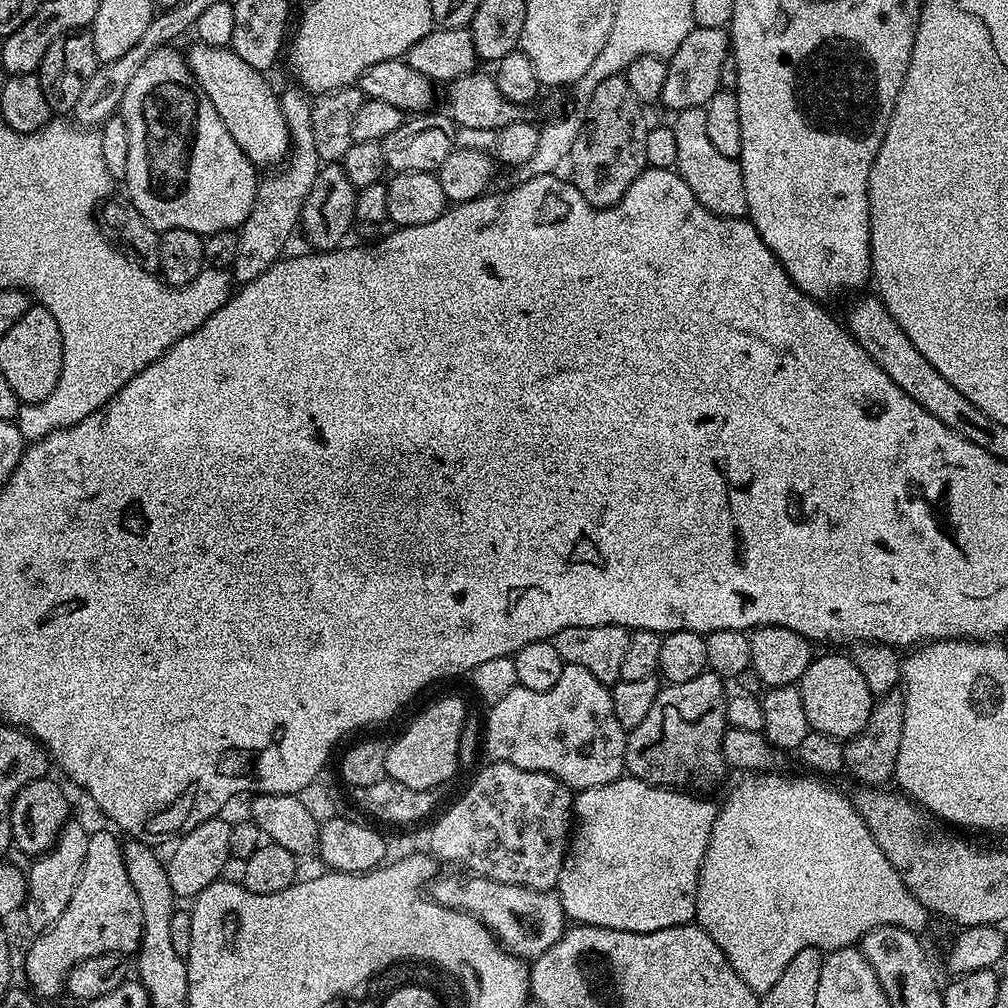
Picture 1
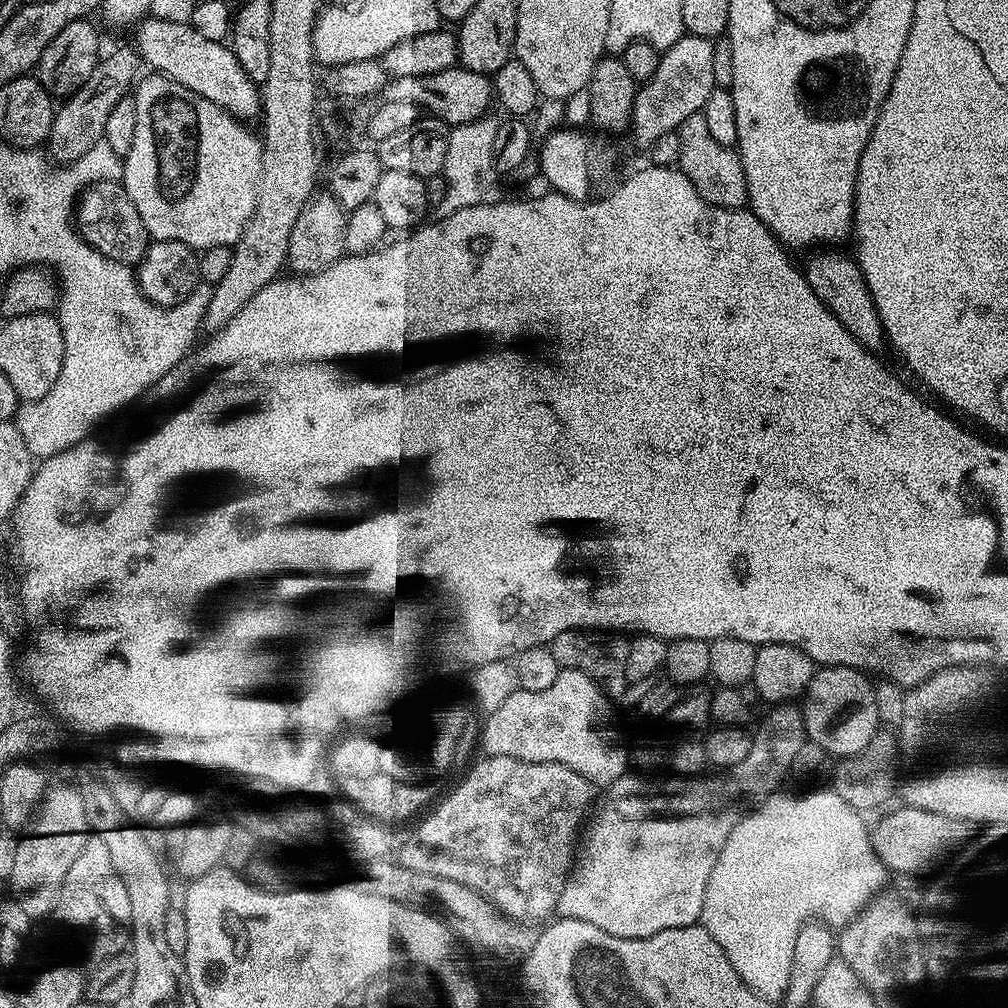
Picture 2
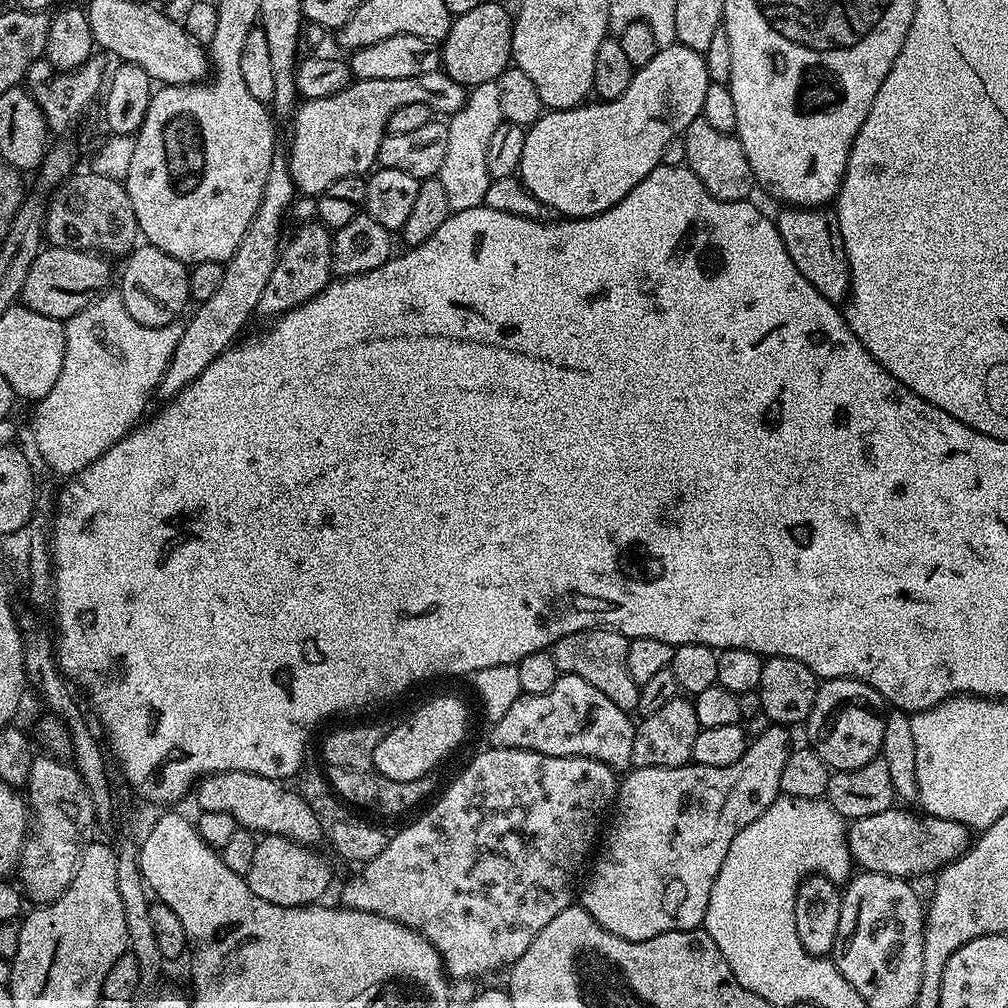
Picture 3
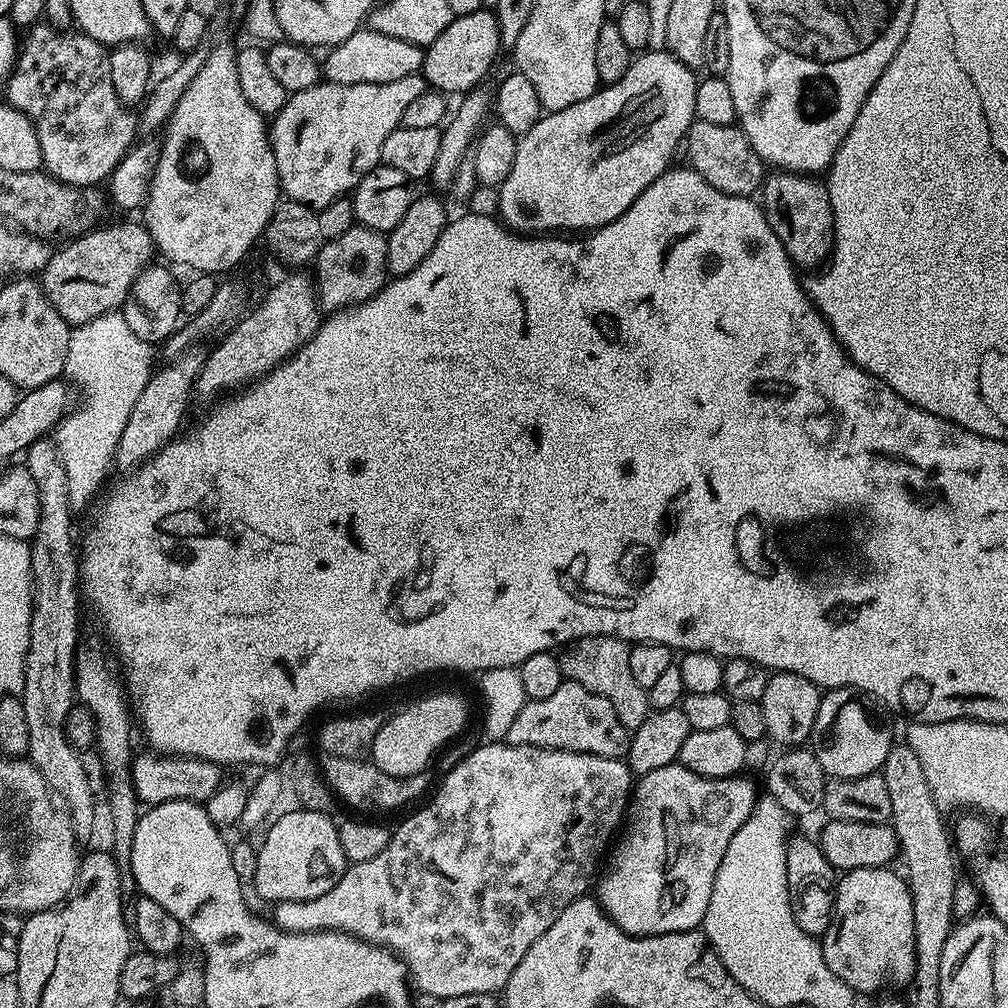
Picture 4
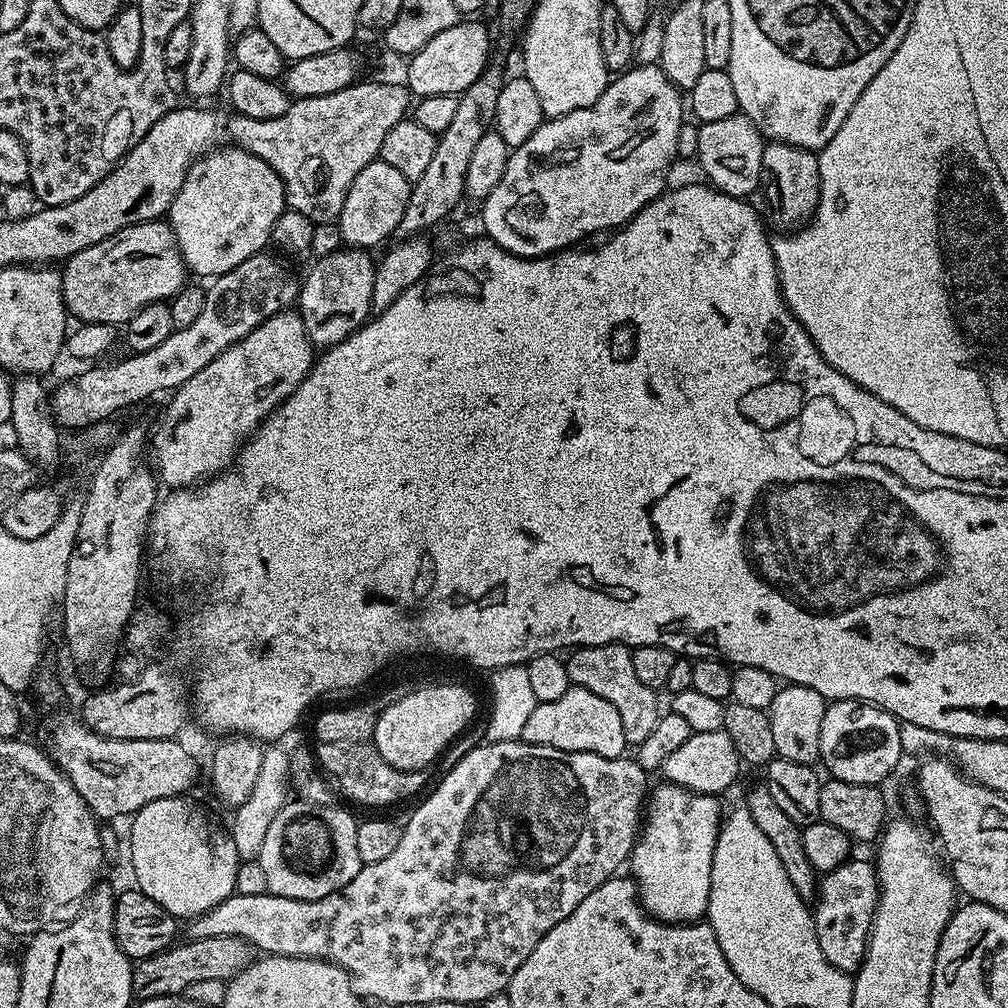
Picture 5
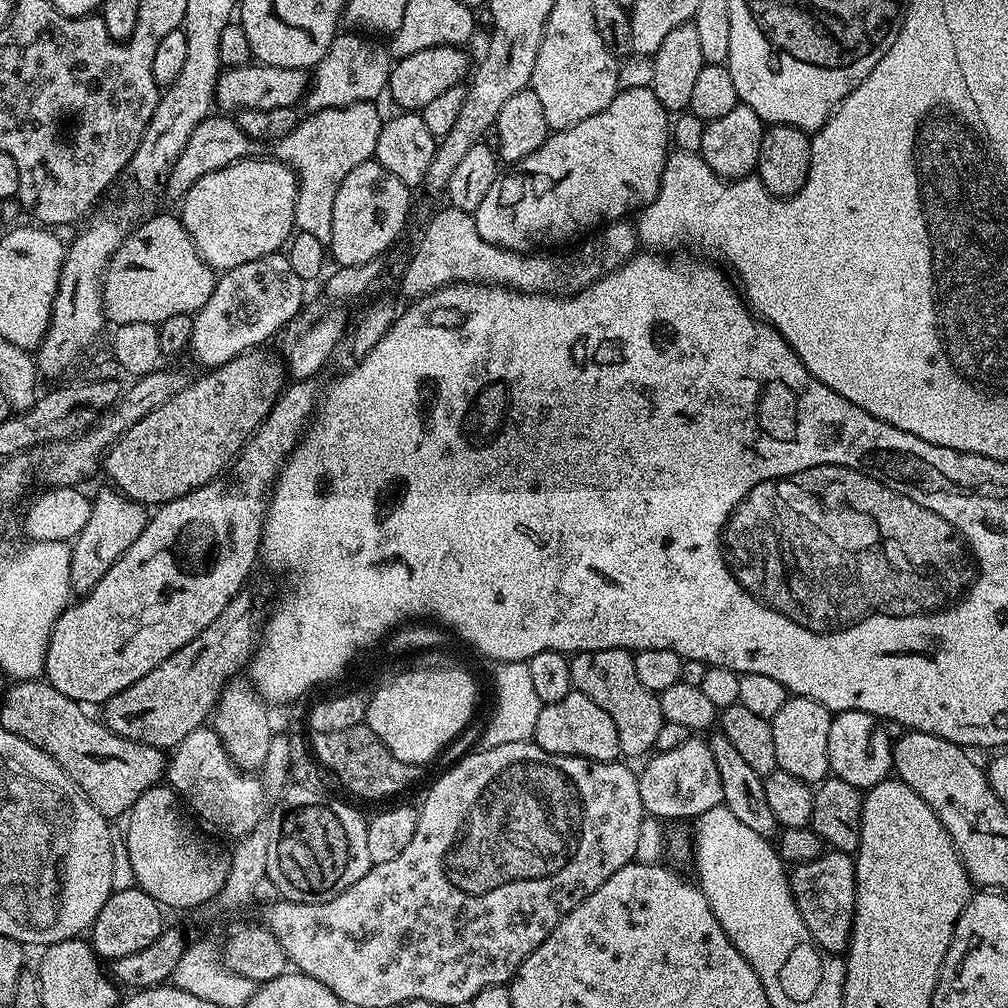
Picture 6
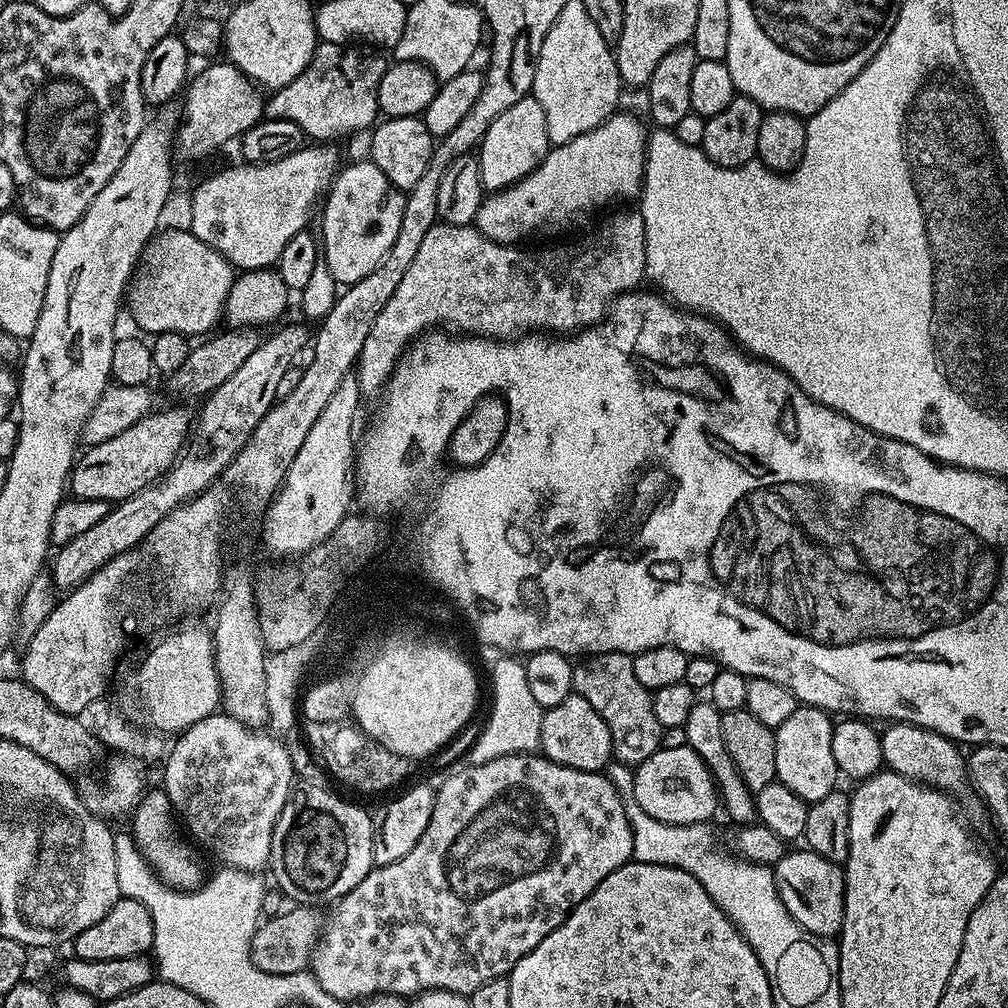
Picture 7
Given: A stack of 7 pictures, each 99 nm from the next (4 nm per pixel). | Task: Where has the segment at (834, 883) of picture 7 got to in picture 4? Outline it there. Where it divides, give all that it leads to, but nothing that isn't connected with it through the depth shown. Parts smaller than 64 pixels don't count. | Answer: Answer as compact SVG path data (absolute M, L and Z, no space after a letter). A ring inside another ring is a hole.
M891 867L855 868L843 873L836 882L836 905L830 926L822 937L826 966L846 982L853 992L876 992L887 984L911 985L916 975L916 935L914 934L914 906L907 879Z

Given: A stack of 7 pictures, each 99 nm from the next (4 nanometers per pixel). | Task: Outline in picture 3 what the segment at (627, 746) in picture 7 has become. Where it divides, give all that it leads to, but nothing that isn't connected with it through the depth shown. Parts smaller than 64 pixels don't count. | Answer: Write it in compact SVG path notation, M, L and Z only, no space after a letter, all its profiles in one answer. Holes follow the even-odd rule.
M587 628L558 638L558 642L552 645L550 651L554 666L558 666L560 673L590 682L590 686L602 690L602 694L606 694L606 698L610 698L610 702L614 702L618 710L632 714L638 706L640 685L634 682L634 678L630 678L630 669L626 667L628 642L629 637L613 628Z

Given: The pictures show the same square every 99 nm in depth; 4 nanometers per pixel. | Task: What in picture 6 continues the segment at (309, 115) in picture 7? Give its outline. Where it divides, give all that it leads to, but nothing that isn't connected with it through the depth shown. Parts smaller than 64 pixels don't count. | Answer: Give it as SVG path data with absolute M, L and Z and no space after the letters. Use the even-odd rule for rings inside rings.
M358 32L339 33L328 47L327 54L320 59L314 69L310 87L305 93L304 104L309 111L320 111L330 108L344 108L346 105L371 103L385 93L393 59L387 45L382 46L377 39Z

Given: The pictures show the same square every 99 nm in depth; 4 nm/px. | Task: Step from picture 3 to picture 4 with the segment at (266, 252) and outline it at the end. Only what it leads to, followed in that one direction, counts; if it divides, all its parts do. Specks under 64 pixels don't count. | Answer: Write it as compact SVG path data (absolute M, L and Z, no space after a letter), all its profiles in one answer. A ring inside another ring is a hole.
M189 350L175 357L164 369L153 371L146 382L138 402L134 402L134 410L130 410L129 421L119 439L116 447L115 463L122 470L131 470L139 467L148 459L152 459L173 439L179 428L182 418L188 412L188 403L194 400L196 380L204 365L205 353L203 351Z

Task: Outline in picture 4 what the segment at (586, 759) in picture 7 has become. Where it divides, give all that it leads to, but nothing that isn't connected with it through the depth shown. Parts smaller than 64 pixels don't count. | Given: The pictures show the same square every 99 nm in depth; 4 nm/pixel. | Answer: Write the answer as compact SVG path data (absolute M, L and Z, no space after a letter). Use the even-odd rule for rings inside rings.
M565 682L550 694L550 698L528 700L518 710L518 718L510 726L506 740L509 744L529 744L535 748L557 748L563 752L585 752L591 756L620 758L628 751L629 733L618 722L614 706L606 698Z

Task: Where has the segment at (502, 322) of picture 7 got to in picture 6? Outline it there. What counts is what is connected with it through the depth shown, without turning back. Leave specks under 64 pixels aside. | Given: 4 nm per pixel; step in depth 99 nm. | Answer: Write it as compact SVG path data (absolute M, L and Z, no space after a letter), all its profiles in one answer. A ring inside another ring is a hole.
M444 206L441 212L436 212L428 220L428 225L424 228L424 233L420 236L420 241L416 244L416 249L412 252L412 257L408 260L408 265L404 268L404 277L400 280L400 288L408 295L408 298L419 298L426 295L428 292L433 292L439 288L444 288L448 284L455 284L457 282L461 284L495 284L501 288L510 288L518 292L543 292L545 294L571 294L573 292L581 292L583 288L589 288L593 282L600 280L608 272L613 272L616 268L621 268L630 257L635 256L638 251L638 237L636 234L635 223L629 222L627 219L611 221L599 229L595 233L597 234L593 240L588 240L581 246L577 252L572 252L569 256L548 256L552 254L525 254L522 252L512 252L509 248L499 248L494 246L490 242L486 242L486 238L482 238L482 234L478 234L478 226L474 219L473 213L463 212L457 208L451 206Z

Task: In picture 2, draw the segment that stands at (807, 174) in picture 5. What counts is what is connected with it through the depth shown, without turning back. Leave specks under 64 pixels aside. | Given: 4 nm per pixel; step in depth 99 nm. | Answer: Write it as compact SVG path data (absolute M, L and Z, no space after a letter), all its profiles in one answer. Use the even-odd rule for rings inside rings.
M816 250L811 253L808 265L803 265L802 271L810 290L818 294L818 298L854 334L856 341L866 349L880 350L885 347L884 327L880 321L878 310L874 306L874 298L866 286L866 278L862 274L859 264L851 255L840 250Z

